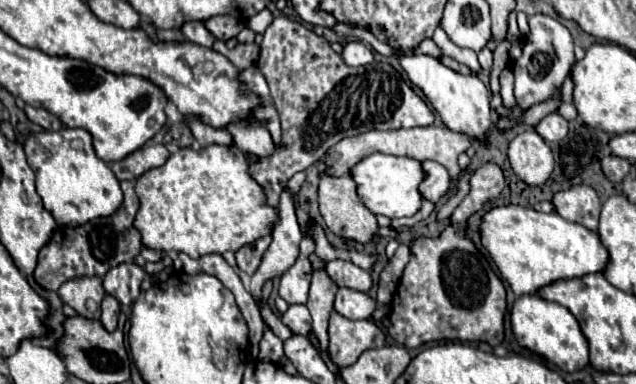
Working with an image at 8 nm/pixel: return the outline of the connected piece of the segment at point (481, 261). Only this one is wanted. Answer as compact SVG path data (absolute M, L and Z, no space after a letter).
M483 164L471 174L469 186L469 194L455 208L451 224L441 236L415 238L409 244L411 256L391 300L391 326L387 328L387 334L405 348L417 348L433 340L487 342L491 346L503 340L503 318L507 310L505 288L487 258L463 232L467 216L475 214L485 200L495 200L501 194L505 188L503 172L497 164Z

